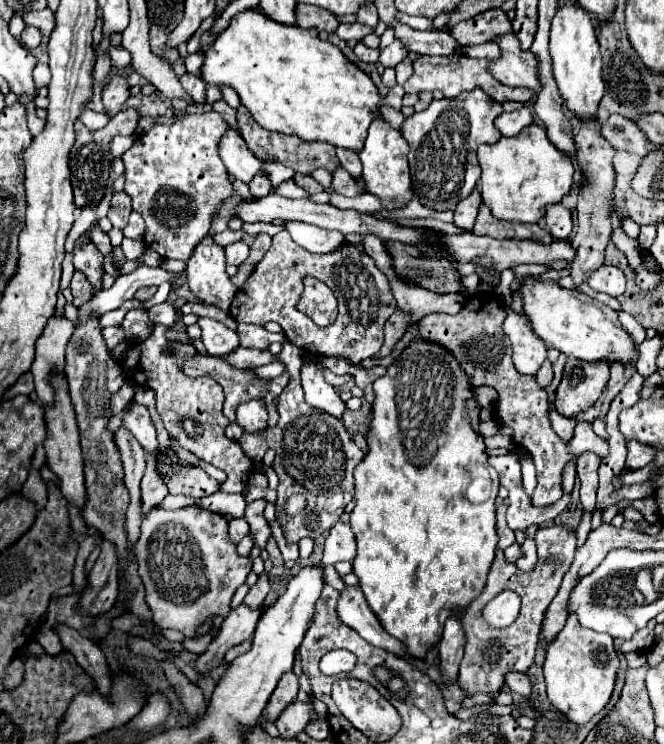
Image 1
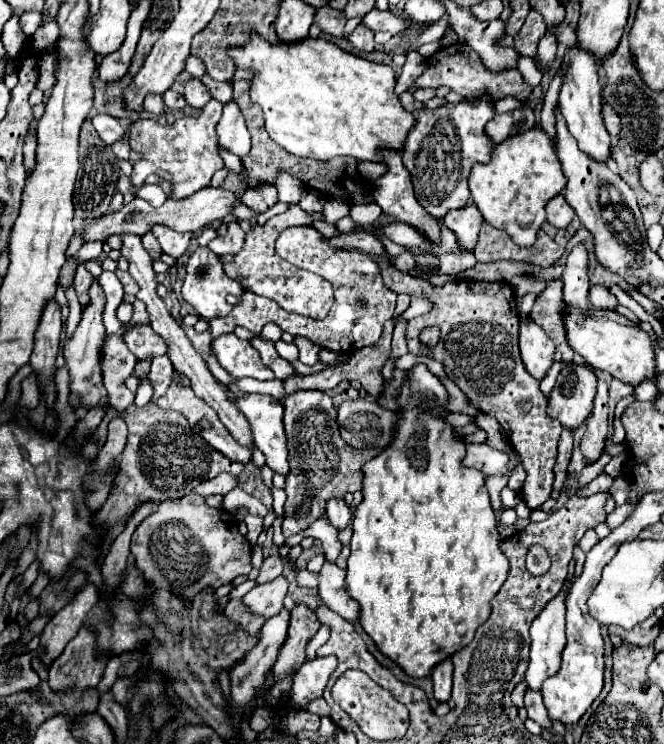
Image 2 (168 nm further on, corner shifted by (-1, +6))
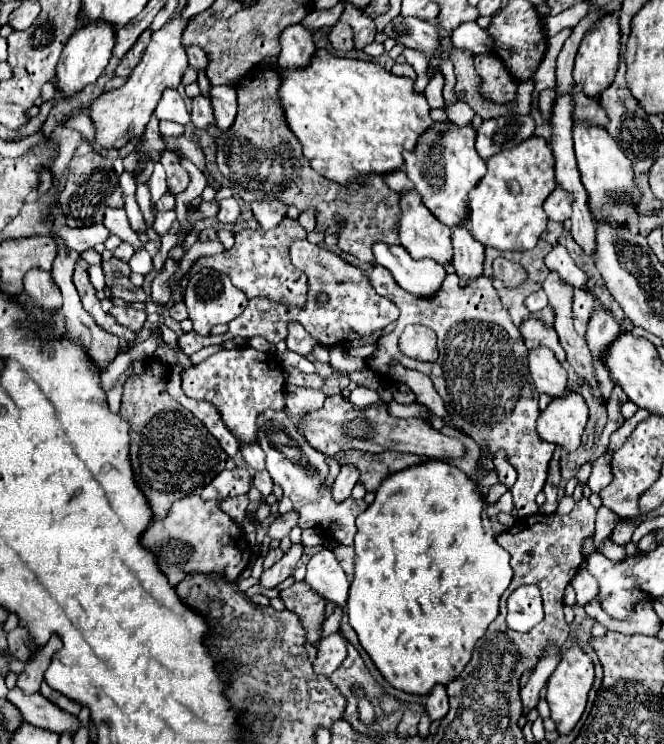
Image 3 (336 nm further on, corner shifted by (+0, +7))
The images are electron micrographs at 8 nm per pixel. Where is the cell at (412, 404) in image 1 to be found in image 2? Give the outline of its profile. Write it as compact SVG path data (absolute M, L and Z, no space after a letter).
M415 364L409 370L409 378L405 386L401 386L399 396L395 398L399 410L399 424L395 426L395 436L391 438L391 444L383 448L375 458L371 458L367 464L363 464L363 502L357 506L355 518L353 518L353 538L351 538L351 554L347 560L347 590L351 598L355 598L361 604L361 618L359 622L363 624L365 632L375 640L377 648L387 654L391 660L395 660L409 676L427 676L431 672L433 678L433 694L439 702L447 702L451 696L451 678L453 678L453 662L451 654L467 646L475 634L475 630L489 618L491 614L491 598L499 592L501 584L507 578L509 562L499 550L499 530L497 530L497 518L489 502L489 494L485 488L485 476L483 472L477 472L477 468L467 468L463 464L463 452L467 450L467 442L463 436L455 436L455 428L445 422L447 414L447 402L449 402L449 392L445 390L443 382L429 372L425 364Z

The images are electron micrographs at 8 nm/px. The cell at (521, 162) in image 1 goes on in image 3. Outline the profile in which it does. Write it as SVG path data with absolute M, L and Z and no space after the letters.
M530 137L508 151L496 153L488 159L486 175L470 191L468 227L472 237L484 247L498 251L534 249L548 223L542 203L554 187L554 157L542 137Z

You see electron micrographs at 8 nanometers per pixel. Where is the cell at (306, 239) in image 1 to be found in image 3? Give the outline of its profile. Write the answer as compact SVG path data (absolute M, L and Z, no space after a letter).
M374 243L372 249L376 263L386 267L394 275L394 281L410 295L426 299L434 297L438 293L438 287L442 287L446 271L436 261L432 259L414 261L410 253L404 251L404 247L394 247L386 243Z

